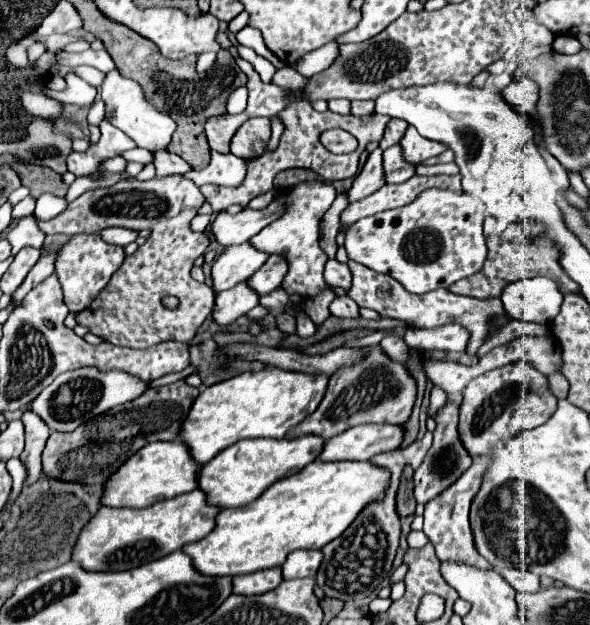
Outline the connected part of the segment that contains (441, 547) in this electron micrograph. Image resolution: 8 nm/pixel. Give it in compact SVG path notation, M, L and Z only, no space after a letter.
M482 457L482 459L474 461L470 465L470 469L458 481L454 481L454 485L444 489L444 493L436 495L434 501L426 503L426 509L424 509L424 533L426 533L428 541L434 545L438 559L454 559L454 561L476 565L480 569L490 567L490 563L484 561L484 557L480 557L480 553L476 553L476 545L472 541L472 529L470 529L470 523L468 523L470 501L478 493L480 483L482 483L482 475L488 469L488 465L490 465L490 457Z

